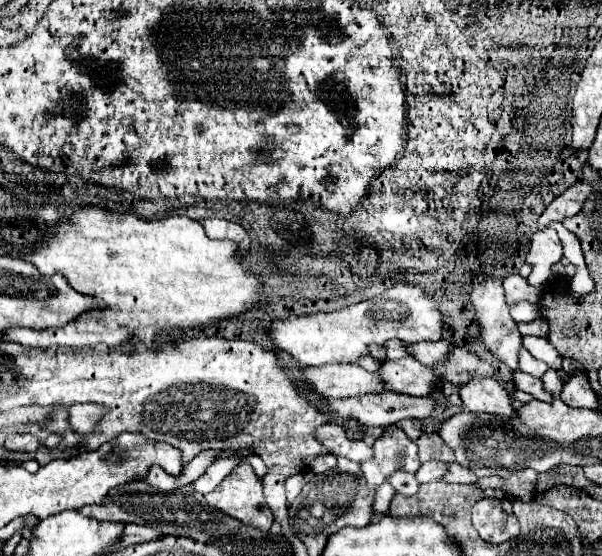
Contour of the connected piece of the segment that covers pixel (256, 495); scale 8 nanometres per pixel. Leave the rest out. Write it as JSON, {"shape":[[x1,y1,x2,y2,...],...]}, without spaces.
{"shape":[[249,464,235,466,231,474,223,478,223,482,209,494,209,506,263,532,273,524,273,514,263,498,261,480]]}

